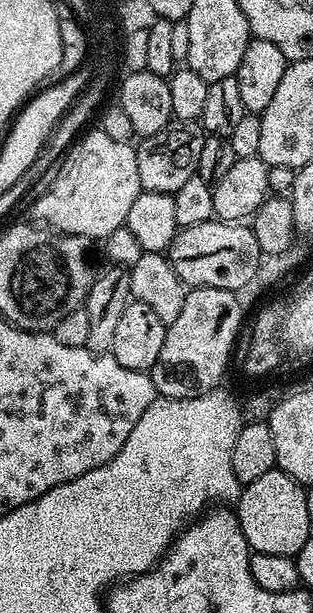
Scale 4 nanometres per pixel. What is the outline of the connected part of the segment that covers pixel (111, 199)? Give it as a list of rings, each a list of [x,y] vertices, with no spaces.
[[[101,128],[87,129],[62,155],[55,169],[55,178],[35,200],[34,214],[39,218],[35,219],[43,227],[57,230],[60,234],[75,234],[91,240],[105,240],[112,232],[123,229],[128,211],[132,209],[136,196],[143,191],[140,171],[136,168],[137,155],[138,151],[131,143],[112,140]]]

